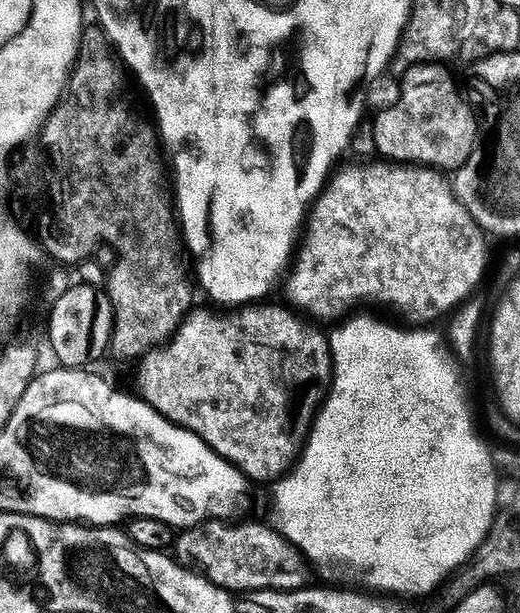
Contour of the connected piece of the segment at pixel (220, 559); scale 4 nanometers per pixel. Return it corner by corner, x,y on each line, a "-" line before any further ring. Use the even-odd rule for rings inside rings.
207,523
190,534
187,553
207,580
236,595
301,589
310,582
307,580
311,577
312,566
278,528
231,524
235,523

